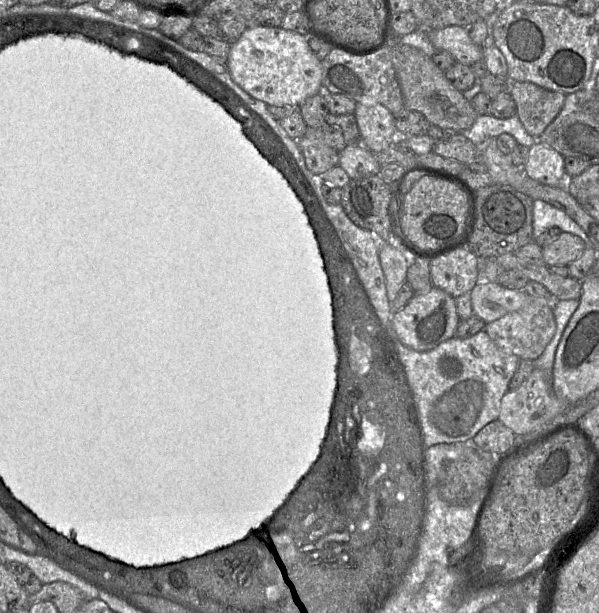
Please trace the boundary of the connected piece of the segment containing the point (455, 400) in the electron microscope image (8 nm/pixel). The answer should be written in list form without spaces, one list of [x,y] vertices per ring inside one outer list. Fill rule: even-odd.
[[[485,330],[467,338],[453,336],[428,351],[413,350],[397,338],[394,338],[394,343],[417,407],[425,448],[473,439],[483,427],[498,420],[501,399],[509,390],[510,380],[521,358],[497,346]]]

